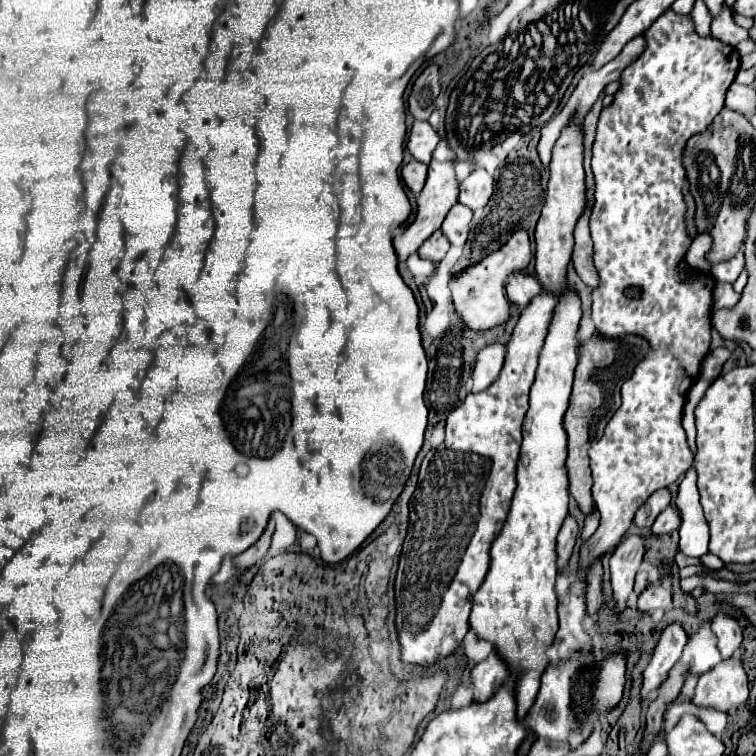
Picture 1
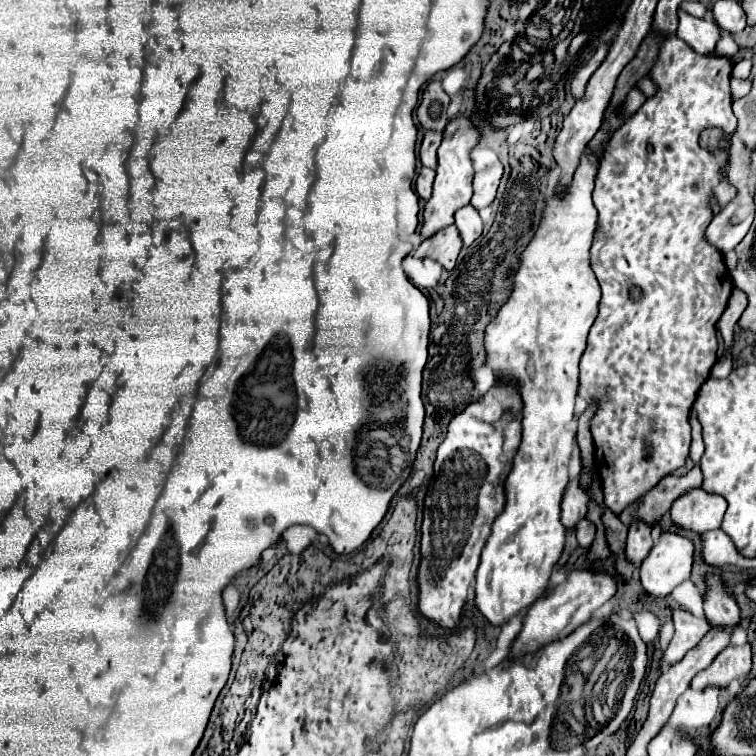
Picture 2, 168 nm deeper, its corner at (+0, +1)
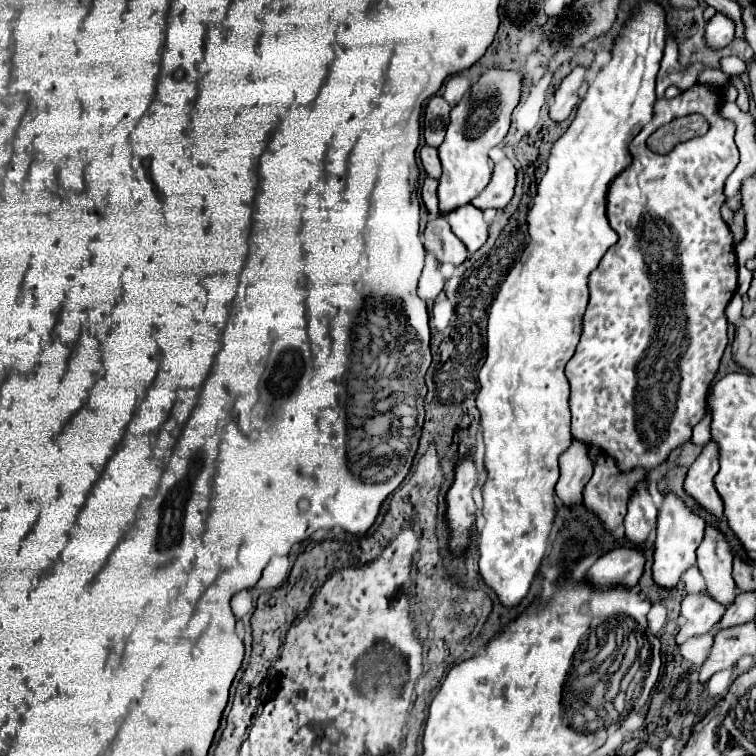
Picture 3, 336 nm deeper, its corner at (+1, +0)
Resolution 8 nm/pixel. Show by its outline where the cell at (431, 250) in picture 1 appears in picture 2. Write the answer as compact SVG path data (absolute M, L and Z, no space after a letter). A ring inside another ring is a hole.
M449 225L441 231L437 231L433 237L421 241L421 245L415 249L413 255L415 257L429 257L429 259L441 263L445 269L453 269L461 247L463 247L463 243L461 243L457 227Z

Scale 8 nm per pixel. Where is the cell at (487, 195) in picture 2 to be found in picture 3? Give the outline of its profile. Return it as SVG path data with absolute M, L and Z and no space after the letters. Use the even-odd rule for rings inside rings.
M502 160L494 166L494 174L492 174L486 190L482 190L472 200L472 204L480 210L504 208L512 200L514 188L516 188L516 168L510 160Z

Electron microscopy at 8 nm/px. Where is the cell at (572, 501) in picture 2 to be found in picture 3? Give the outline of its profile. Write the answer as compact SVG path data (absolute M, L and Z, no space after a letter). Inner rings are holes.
M578 438L560 456L560 480L556 484L556 496L566 504L582 502L582 490L592 478L594 462L590 460L590 446Z

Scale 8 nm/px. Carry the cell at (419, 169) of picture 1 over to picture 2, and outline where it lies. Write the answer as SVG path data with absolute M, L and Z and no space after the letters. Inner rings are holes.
M421 167L419 175L417 175L417 181L415 181L415 189L417 189L419 197L423 197L425 201L431 197L431 185L433 185L433 179L435 179L435 171L429 169L429 167Z

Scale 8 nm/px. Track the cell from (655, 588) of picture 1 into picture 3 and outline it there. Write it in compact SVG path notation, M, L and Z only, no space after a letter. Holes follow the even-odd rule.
M664 494L662 508L658 512L658 536L654 544L654 582L672 588L678 584L680 576L696 562L696 548L704 538L704 518L700 516L700 508L690 508L680 496Z

